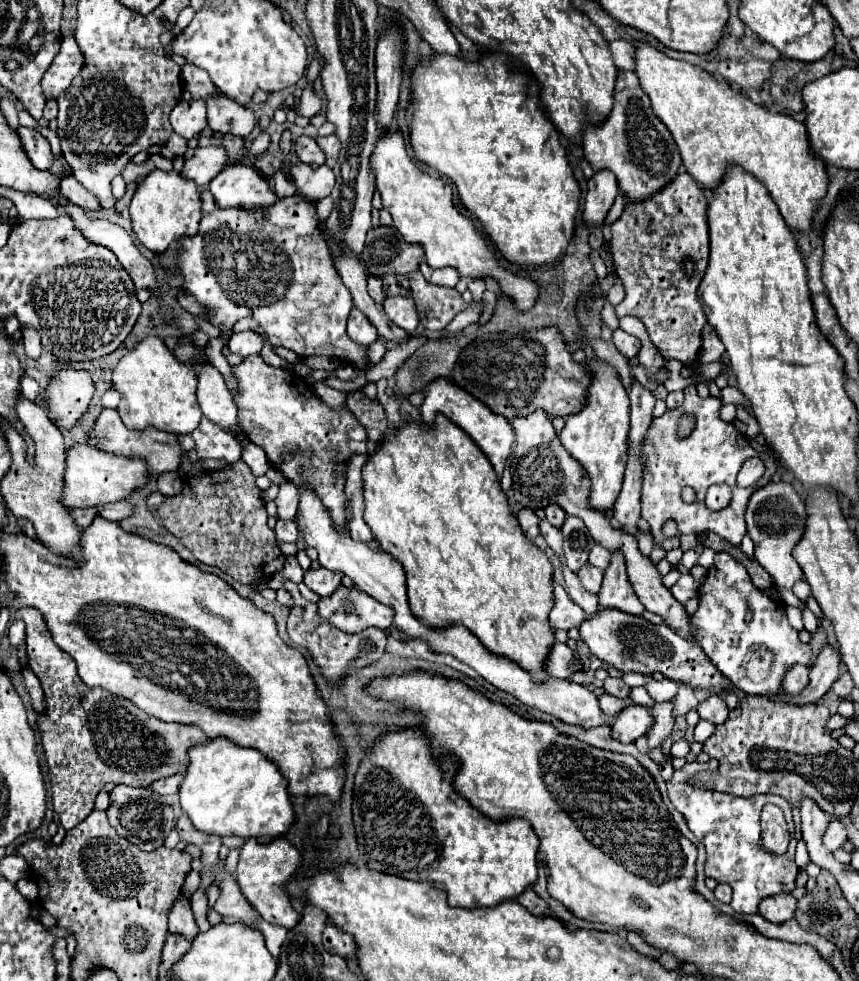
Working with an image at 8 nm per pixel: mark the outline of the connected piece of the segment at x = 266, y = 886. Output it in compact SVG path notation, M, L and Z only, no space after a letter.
M250 838L240 850L240 860L238 860L240 890L266 922L284 926L288 930L300 922L300 914L292 908L290 896L284 890L284 886L292 880L296 870L302 866L302 860L304 860L302 854L286 838L276 838L270 844L260 844L258 840Z

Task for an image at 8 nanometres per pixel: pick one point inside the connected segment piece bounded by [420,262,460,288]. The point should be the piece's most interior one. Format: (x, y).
(446, 277)

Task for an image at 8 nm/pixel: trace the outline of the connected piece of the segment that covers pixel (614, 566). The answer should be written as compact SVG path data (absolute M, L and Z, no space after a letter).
M620 552L612 554L612 562L604 572L604 582L598 598L600 598L600 608L616 608L620 612L634 614L634 616L640 616L644 612L644 606L640 604L640 600L634 596L634 590L630 588Z

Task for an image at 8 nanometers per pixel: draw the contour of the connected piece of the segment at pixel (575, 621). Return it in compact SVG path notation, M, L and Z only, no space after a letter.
M554 584L554 598L556 598L556 604L550 612L552 628L556 628L556 630L578 628L588 618L586 612L578 604L574 604L574 600L570 600L568 592L560 584Z

